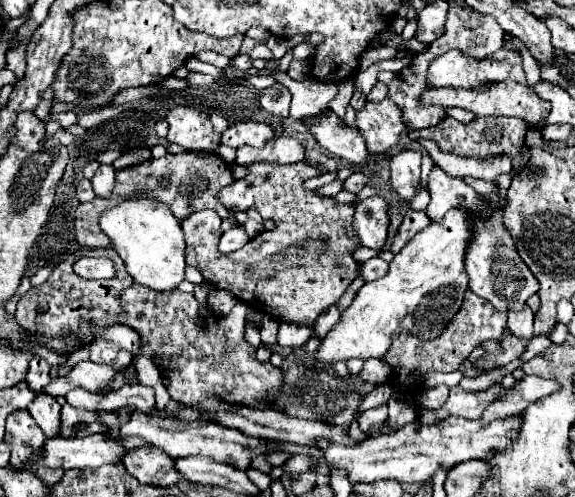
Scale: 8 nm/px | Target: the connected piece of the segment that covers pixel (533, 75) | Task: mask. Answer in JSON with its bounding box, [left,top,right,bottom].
[503,32,540,86]

